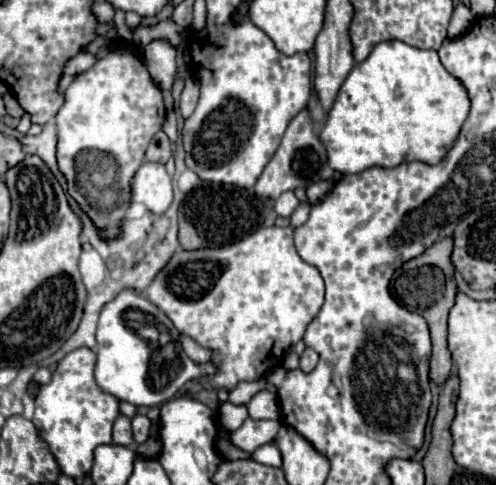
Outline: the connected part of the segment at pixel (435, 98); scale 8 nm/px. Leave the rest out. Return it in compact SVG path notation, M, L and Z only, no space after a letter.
M386 41L372 49L372 53L346 77L332 109L328 111L320 141L328 153L328 165L340 173L360 173L368 167L396 167L402 161L438 163L456 143L462 123L470 111L466 89L440 63L432 49L416 49L402 41Z

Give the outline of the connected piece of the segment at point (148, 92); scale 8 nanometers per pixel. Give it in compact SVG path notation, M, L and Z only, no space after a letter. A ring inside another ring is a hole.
M112 45L108 53L80 75L74 77L64 91L64 105L56 113L58 125L58 167L68 179L68 193L84 207L98 227L104 227L106 237L120 233L120 223L130 201L130 179L144 163L144 153L150 139L164 123L164 101L160 87L152 81L142 57L130 45Z

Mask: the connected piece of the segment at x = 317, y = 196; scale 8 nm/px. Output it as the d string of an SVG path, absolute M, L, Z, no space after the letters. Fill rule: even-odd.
M318 181L318 183L310 185L308 187L308 201L318 203L332 189L332 185L334 185L334 181Z

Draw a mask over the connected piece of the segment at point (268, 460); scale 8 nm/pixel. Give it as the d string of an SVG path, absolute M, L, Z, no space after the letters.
M268 443L268 445L262 445L260 449L256 449L252 453L252 459L262 465L268 465L268 467L282 467L282 455L274 443Z

